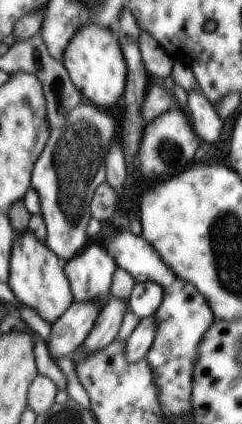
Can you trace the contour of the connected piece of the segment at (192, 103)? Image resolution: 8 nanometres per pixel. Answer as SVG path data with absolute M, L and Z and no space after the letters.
M198 90L187 92L186 100L194 132L198 134L198 138L202 138L203 142L204 140L214 142L222 130L222 121L212 110L212 104Z

